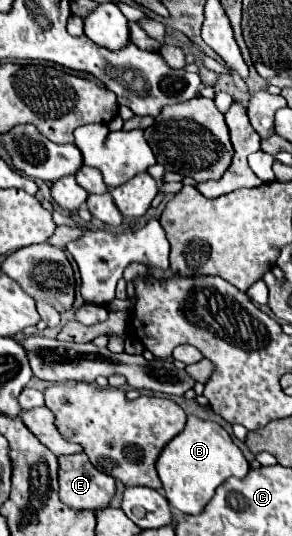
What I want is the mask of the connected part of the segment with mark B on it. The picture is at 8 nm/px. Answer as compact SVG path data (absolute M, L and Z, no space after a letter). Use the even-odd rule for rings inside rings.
M189 416L185 430L163 448L157 460L157 472L163 482L163 492L169 504L183 514L199 514L199 510L203 510L213 498L219 484L223 484L231 476L247 476L249 462L235 446L231 436L217 422Z

